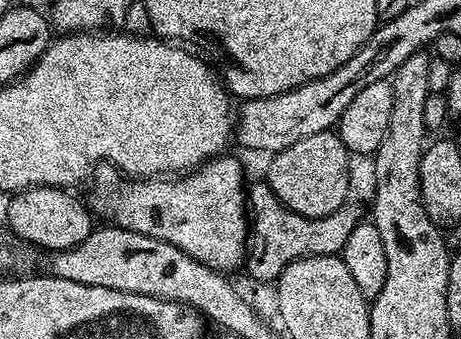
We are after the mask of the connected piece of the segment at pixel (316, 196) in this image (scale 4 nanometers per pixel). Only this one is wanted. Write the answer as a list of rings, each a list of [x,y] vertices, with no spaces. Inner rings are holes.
[[[319,132],[307,139],[298,139],[298,143],[275,154],[269,160],[272,162],[268,165],[266,183],[290,211],[303,217],[325,217],[349,200],[348,160],[350,154],[337,132]]]

